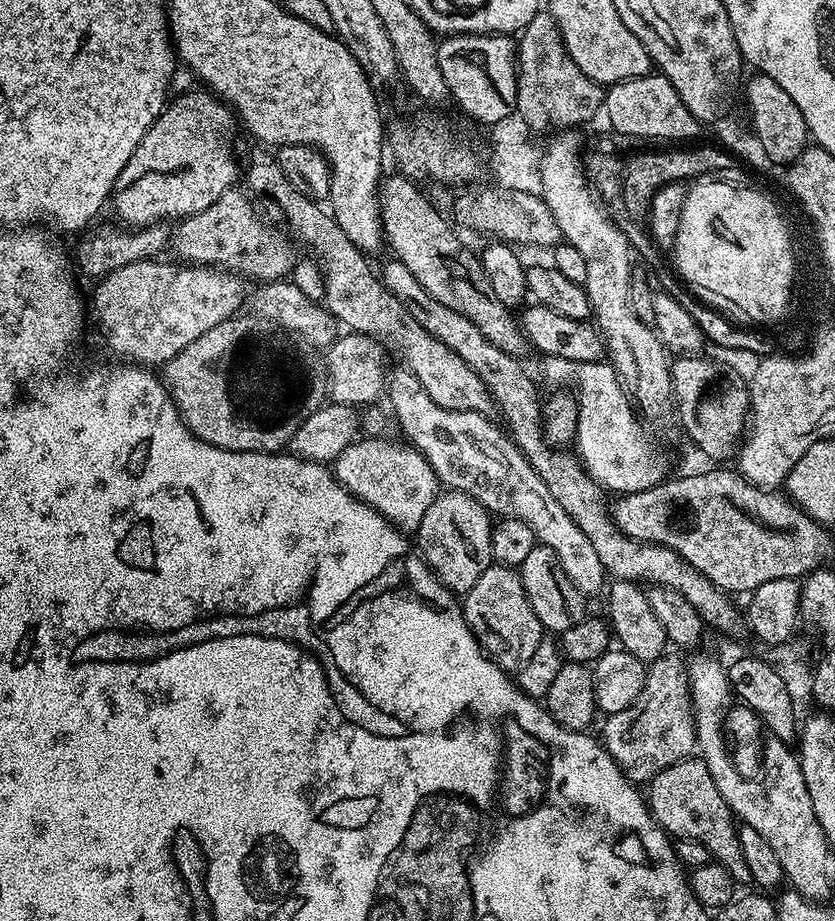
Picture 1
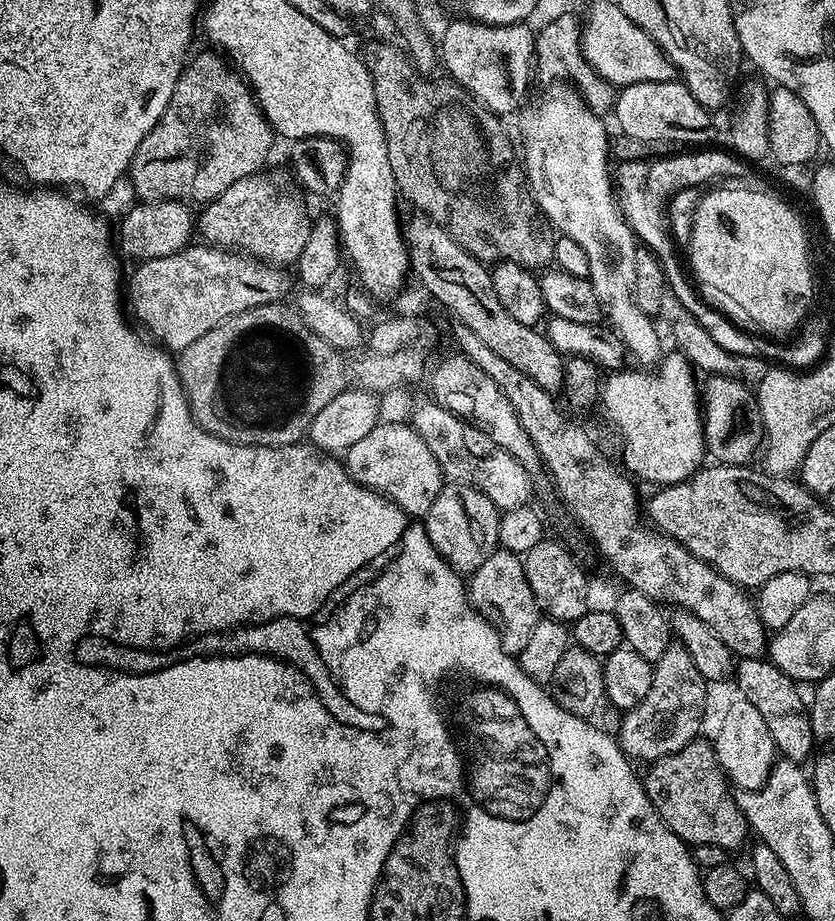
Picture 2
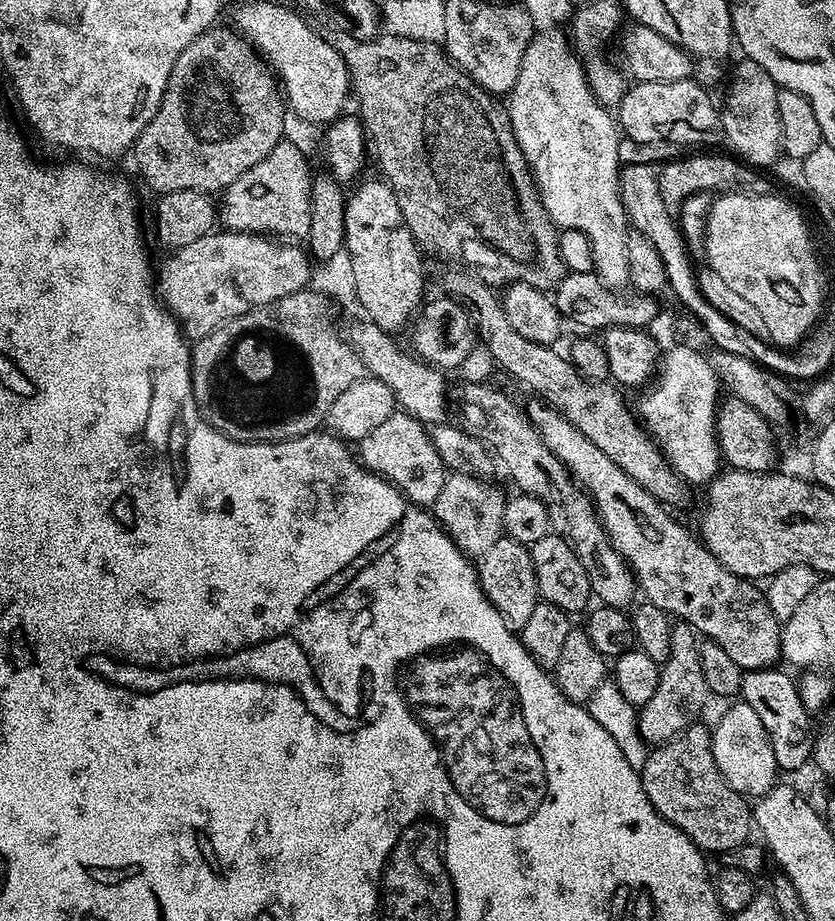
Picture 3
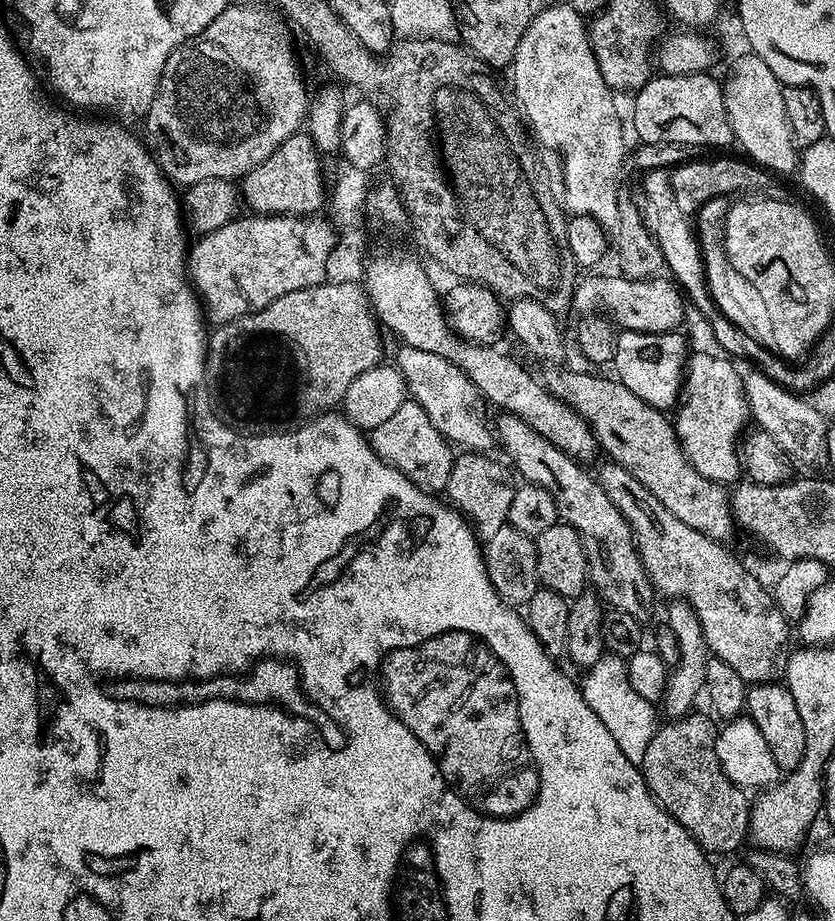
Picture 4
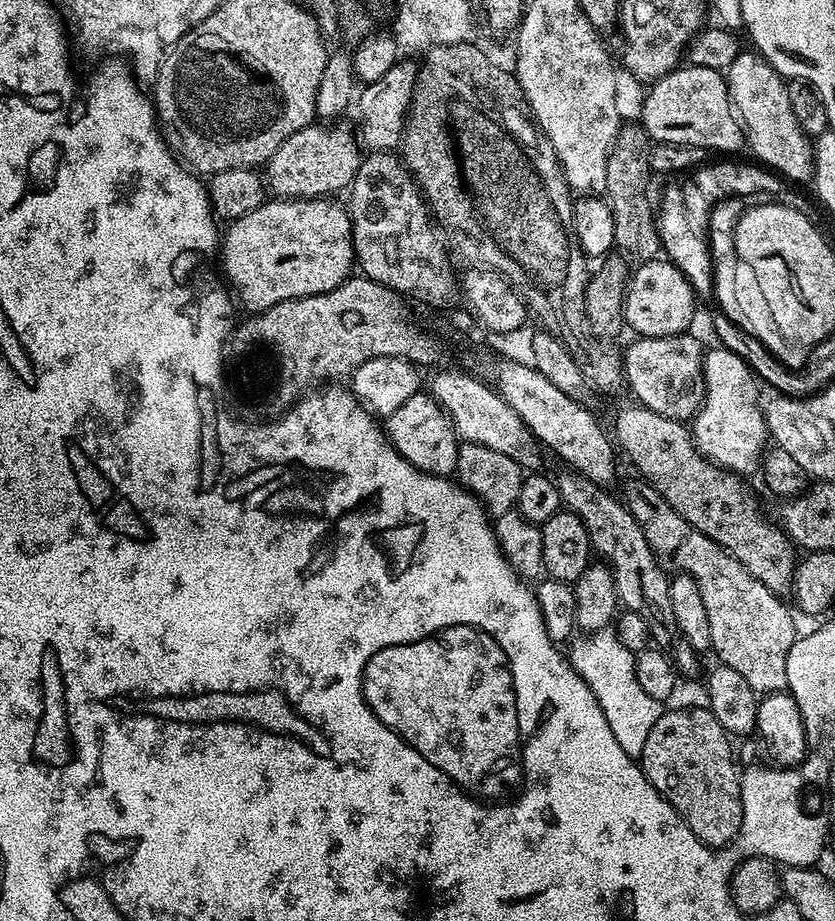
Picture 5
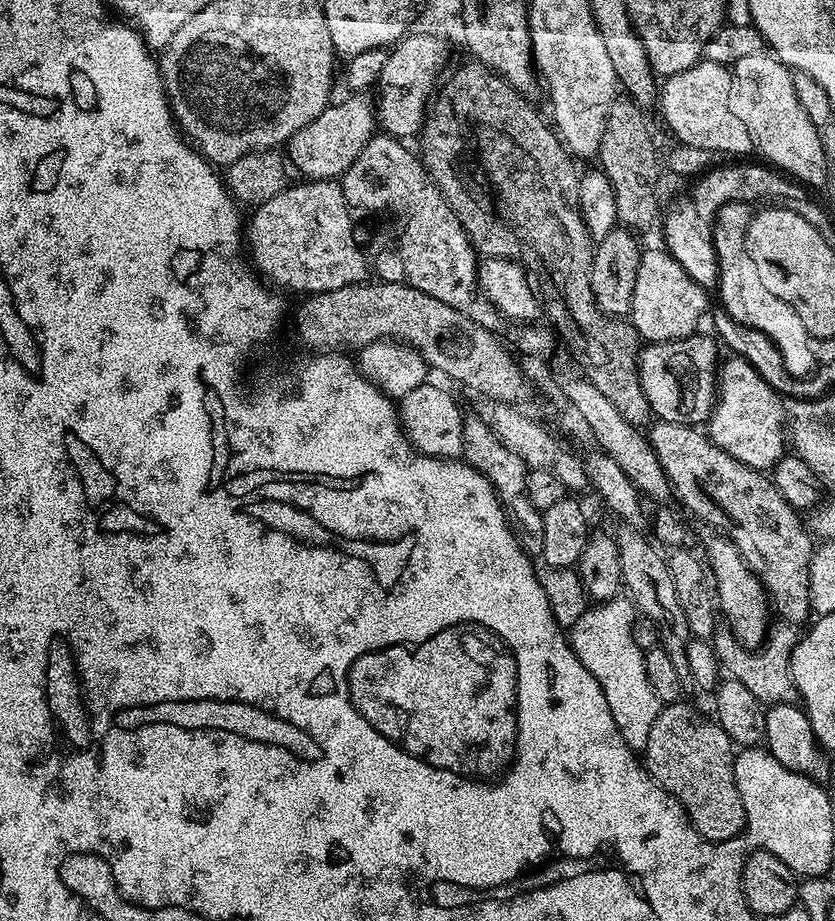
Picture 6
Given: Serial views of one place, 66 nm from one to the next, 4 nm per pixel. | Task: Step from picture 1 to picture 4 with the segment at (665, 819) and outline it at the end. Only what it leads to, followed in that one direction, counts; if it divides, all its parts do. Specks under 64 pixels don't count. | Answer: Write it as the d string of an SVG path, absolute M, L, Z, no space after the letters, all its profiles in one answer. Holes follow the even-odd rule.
M689 714L661 723L646 746L646 758L642 765L644 780L656 801L676 819L698 842L705 853L732 852L750 836L750 796L723 772L715 750L717 725L712 725L704 716Z

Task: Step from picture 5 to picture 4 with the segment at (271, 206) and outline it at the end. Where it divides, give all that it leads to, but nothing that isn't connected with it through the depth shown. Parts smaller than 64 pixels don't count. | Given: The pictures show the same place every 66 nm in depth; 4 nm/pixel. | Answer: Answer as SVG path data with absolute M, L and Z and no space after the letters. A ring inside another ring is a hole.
M245 214L237 215L236 219L226 222L226 226L222 226L218 230L203 233L203 235L197 239L200 241L198 241L197 244L195 241L195 243L191 245L188 254L188 274L190 283L192 287L195 288L196 295L199 296L202 301L202 307L206 313L207 319L216 326L227 324L229 320L239 316L241 313L269 306L270 302L273 302L276 298L280 298L291 291L302 290L304 287L314 287L315 284L325 283L327 259L330 258L331 252L335 250L337 245L338 233L336 228L333 227L331 219L325 218L320 214L313 214L310 216L273 216L271 214L244 215Z

